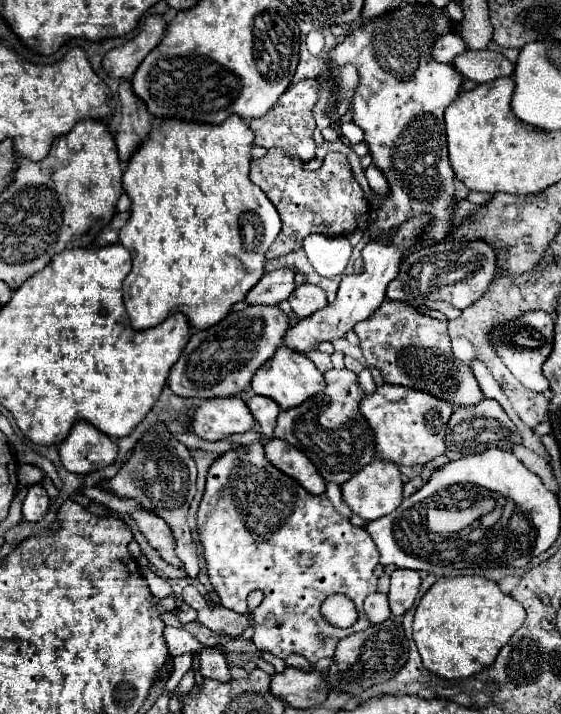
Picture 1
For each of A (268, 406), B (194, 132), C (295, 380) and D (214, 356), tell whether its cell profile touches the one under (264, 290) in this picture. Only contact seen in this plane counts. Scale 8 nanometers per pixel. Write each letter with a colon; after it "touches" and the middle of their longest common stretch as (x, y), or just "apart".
A: apart
B: touches (254, 285)
C: apart
D: touches (263, 305)

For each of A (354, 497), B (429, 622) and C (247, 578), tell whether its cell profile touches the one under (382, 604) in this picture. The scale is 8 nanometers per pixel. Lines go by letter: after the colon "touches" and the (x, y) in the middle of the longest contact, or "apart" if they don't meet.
A: apart
B: apart
C: touches (364, 609)

